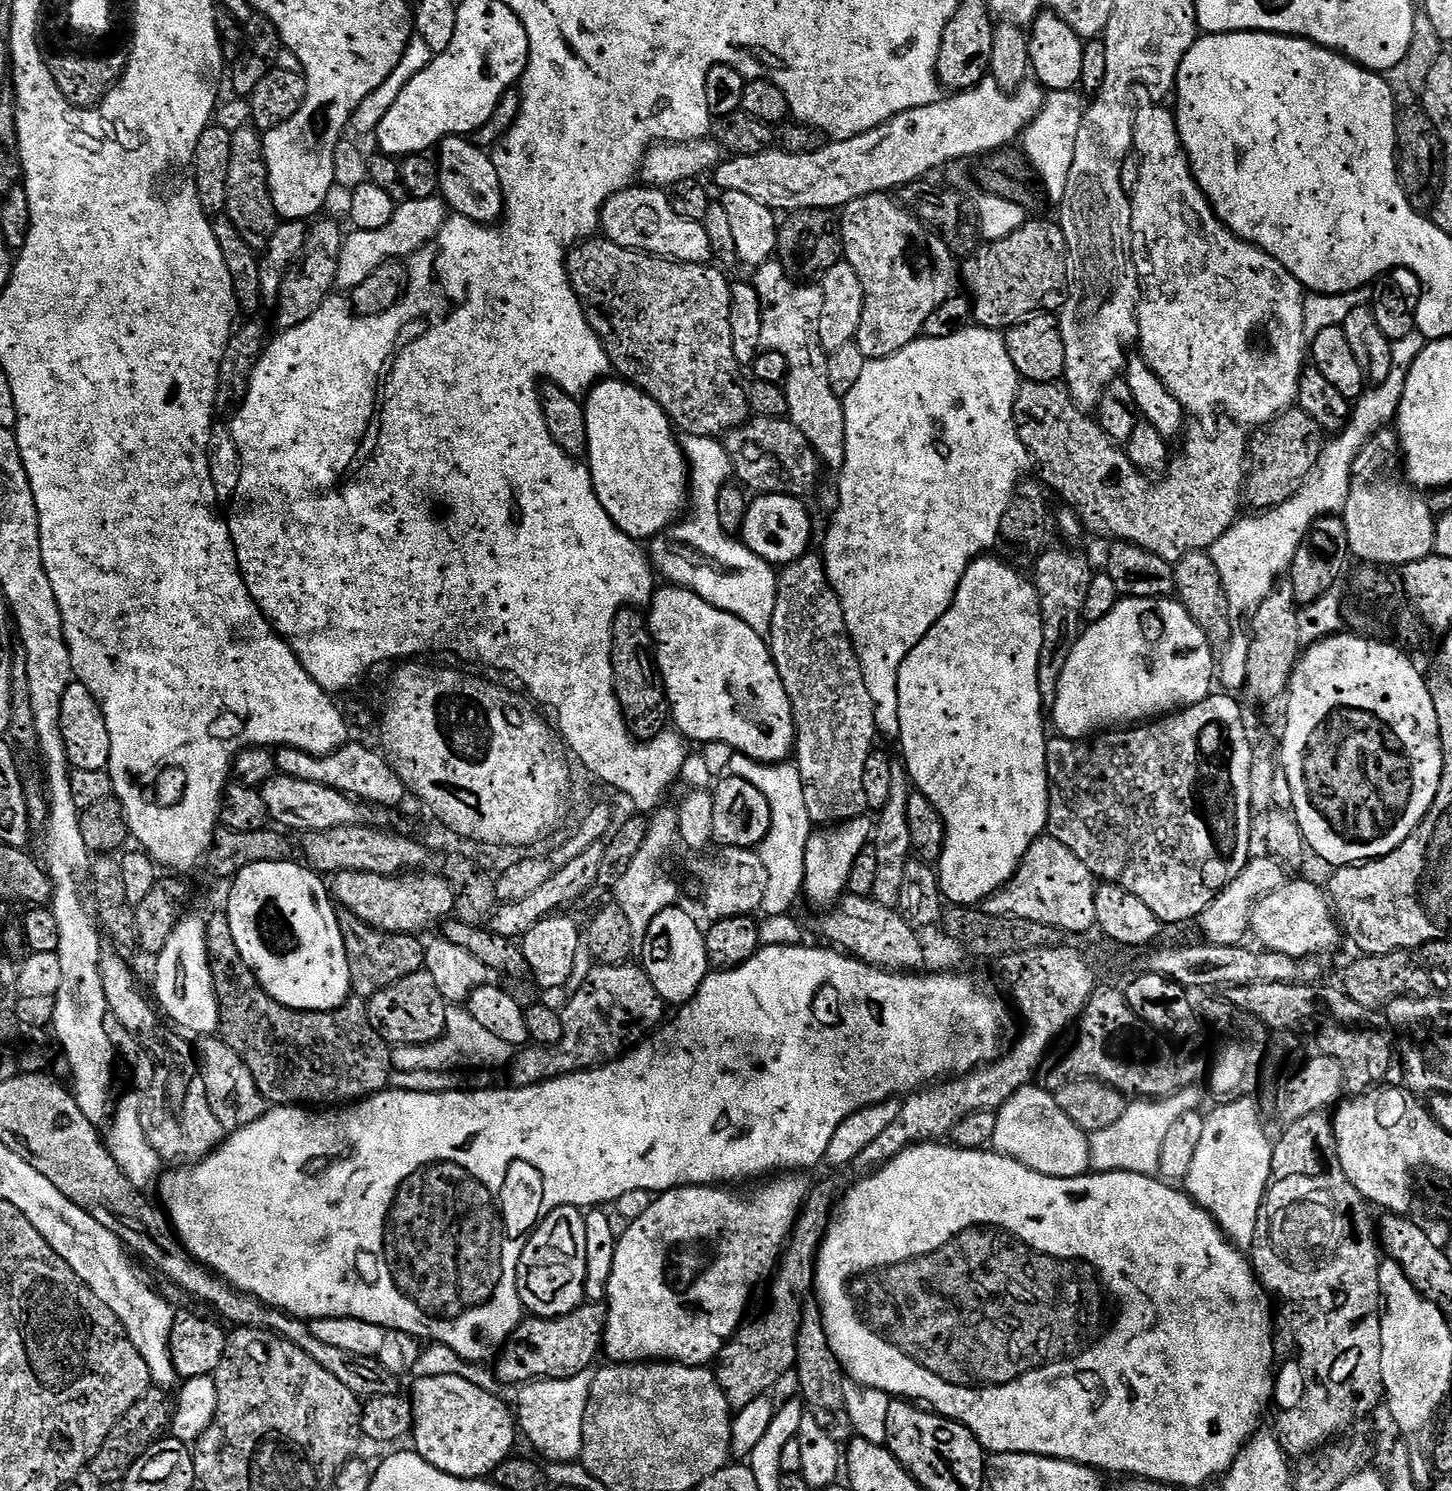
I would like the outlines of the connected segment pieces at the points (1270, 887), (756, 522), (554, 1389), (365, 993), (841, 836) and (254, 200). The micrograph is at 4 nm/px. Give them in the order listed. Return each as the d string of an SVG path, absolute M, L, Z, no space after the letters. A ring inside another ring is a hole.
M1267 854L1253 855L1242 870L1242 874L1238 874L1238 878L1234 878L1234 882L1230 882L1230 886L1226 886L1218 893L1216 901L1205 912L1199 913L1198 925L1200 924L1200 932L1204 935L1201 937L1207 943L1218 946L1243 945L1245 943L1244 935L1247 937L1252 927L1253 906L1266 894L1278 890L1286 883L1284 872L1286 873L1285 865L1281 864L1279 860L1274 860Z
M757 495L749 503L739 535L742 543L770 565L783 566L809 555L812 544L812 516L803 499L795 496Z
M591 1371L565 1380L534 1380L516 1396L514 1415L519 1431L545 1456L545 1461L571 1464L579 1461L584 1445L584 1415L592 1389Z
M357 923L356 928L342 927L342 938L350 962L350 982L353 993L360 998L371 998L388 986L410 978L410 974L425 971L425 941L419 935L402 936L393 932L379 932L366 924Z
M869 815L856 816L854 819L844 821L841 824L827 825L814 830L807 839L804 871L804 891L803 897L814 906L821 908L833 907L847 891L850 872L852 866L863 851L867 849L874 834L874 822Z
M239 128L232 133L230 166L226 174L226 206L224 212L234 222L234 230L242 236L246 246L259 254L274 238L278 223L276 207L268 185L268 171L264 165L264 141L255 128Z

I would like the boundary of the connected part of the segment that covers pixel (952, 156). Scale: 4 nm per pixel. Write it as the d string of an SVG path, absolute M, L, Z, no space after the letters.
M985 78L978 86L974 86L970 90L965 92L958 92L949 95L947 98L941 98L935 100L930 106L918 106L914 110L906 110L902 114L898 114L892 120L888 120L882 126L878 126L874 130L870 130L866 134L861 136L855 136L849 140L838 140L835 142L825 143L824 147L819 148L817 152L811 152L810 154L786 154L779 150L763 150L760 153L756 153L753 156L735 156L725 159L714 170L714 177L716 176L716 184L720 187L721 193L725 192L737 192L738 194L747 194L748 197L756 199L758 202L762 202L767 208L773 210L779 210L784 214L791 214L797 212L800 208L827 208L829 210L843 209L844 205L848 204L852 200L857 200L863 196L875 196L877 194L888 194L893 190L899 190L906 184L917 183L921 178L927 174L931 168L940 168L943 164L952 164L955 160L964 160L967 156L973 156L973 158L979 158L986 156L990 152L997 151L1002 148L1009 147L1013 142L1019 141L1023 137L1024 132L1034 122L1036 115L1043 108L1045 100L1045 89L1041 88L1039 84L1035 82L1025 82L1016 89L1015 92L1006 92L1003 88L998 86L998 82L994 82L991 78Z

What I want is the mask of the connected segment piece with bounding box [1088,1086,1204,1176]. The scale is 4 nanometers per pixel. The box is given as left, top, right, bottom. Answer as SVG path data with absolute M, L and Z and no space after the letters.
M1199 1087L1184 1088L1173 1096L1161 1096L1159 1100L1136 1098L1128 1109L1106 1130L1098 1130L1088 1137L1090 1165L1096 1172L1133 1172L1143 1176L1156 1176L1159 1173L1158 1158L1162 1158L1162 1142L1166 1133L1182 1114L1195 1112L1201 1107L1204 1096Z

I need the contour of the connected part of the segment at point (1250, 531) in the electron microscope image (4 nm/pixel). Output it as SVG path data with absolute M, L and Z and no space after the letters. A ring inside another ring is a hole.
M1417 331L1406 334L1406 338L1393 340L1392 369L1386 382L1369 387L1364 395L1355 401L1348 424L1325 443L1314 470L1310 470L1298 494L1294 494L1294 498L1282 502L1277 508L1269 508L1259 514L1248 514L1252 516L1245 515L1237 519L1222 538L1212 543L1210 555L1214 566L1218 566L1218 574L1230 602L1232 642L1226 649L1230 667L1243 669L1252 637L1250 629L1254 614L1258 614L1258 606L1266 602L1268 595L1283 577L1280 575L1283 572L1285 575L1291 569L1294 554L1308 535L1312 523L1321 516L1343 513L1346 498L1350 494L1354 462L1369 438L1395 421L1396 412L1402 402L1402 390L1406 390L1408 371L1410 366L1414 366L1418 354L1422 354L1425 343L1424 336Z

